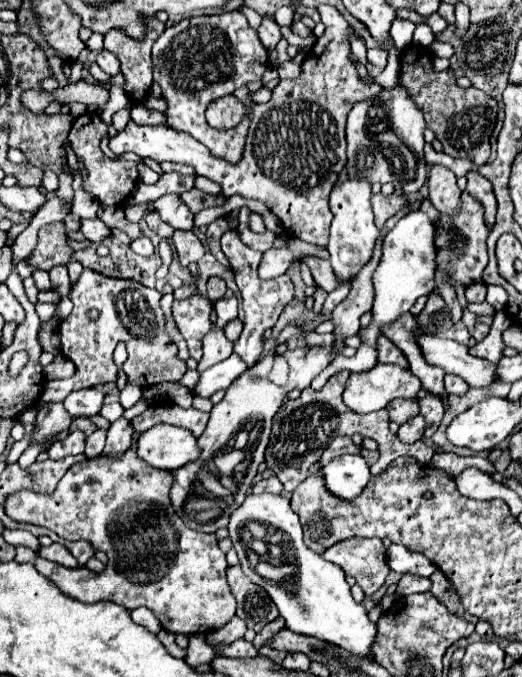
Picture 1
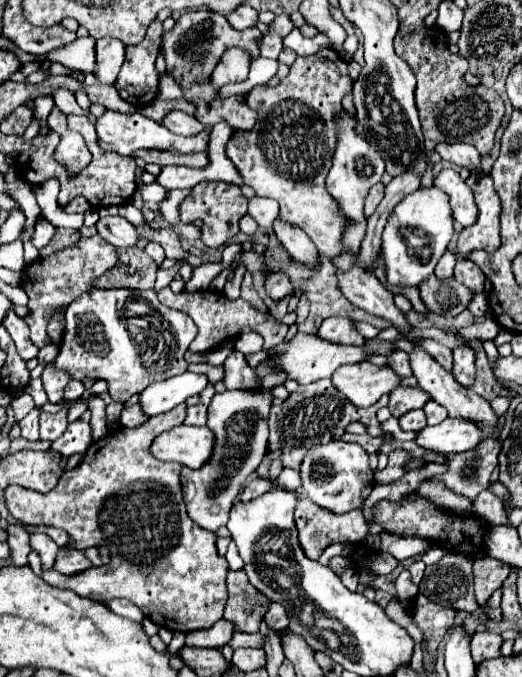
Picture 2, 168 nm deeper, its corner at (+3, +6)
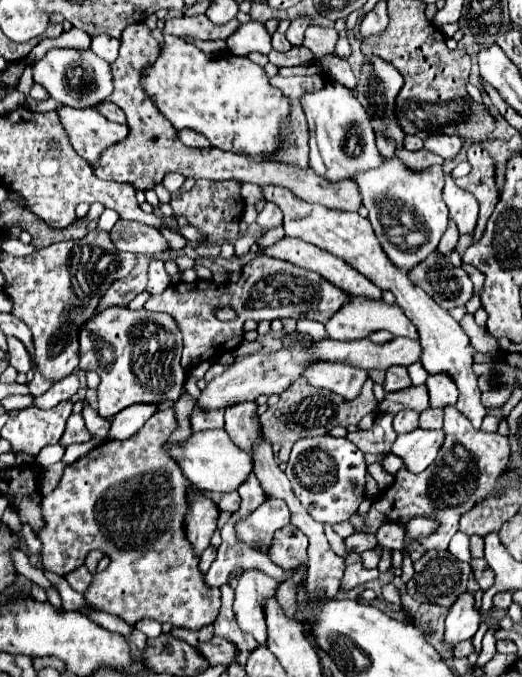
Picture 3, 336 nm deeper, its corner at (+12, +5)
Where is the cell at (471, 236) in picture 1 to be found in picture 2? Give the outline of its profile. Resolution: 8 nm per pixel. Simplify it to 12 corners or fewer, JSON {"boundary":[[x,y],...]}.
{"boundary":[[469,176],[479,216],[461,230],[457,254],[495,252],[501,206],[491,176]]}

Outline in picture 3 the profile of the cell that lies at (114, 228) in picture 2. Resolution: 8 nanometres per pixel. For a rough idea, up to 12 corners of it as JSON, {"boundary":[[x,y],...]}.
{"boundary":[[118,221],[110,231],[118,251],[158,255],[170,245],[154,227]]}

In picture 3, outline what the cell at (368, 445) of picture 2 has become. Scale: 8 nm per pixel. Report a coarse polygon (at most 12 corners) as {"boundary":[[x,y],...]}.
{"boundary":[[392,413],[374,417],[368,431],[348,433],[364,453],[386,455],[396,431]]}

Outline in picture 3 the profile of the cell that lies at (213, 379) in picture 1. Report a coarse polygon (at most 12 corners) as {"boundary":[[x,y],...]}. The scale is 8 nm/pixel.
{"boundary":[[156,405],[126,407],[112,419],[106,441],[130,439]]}

